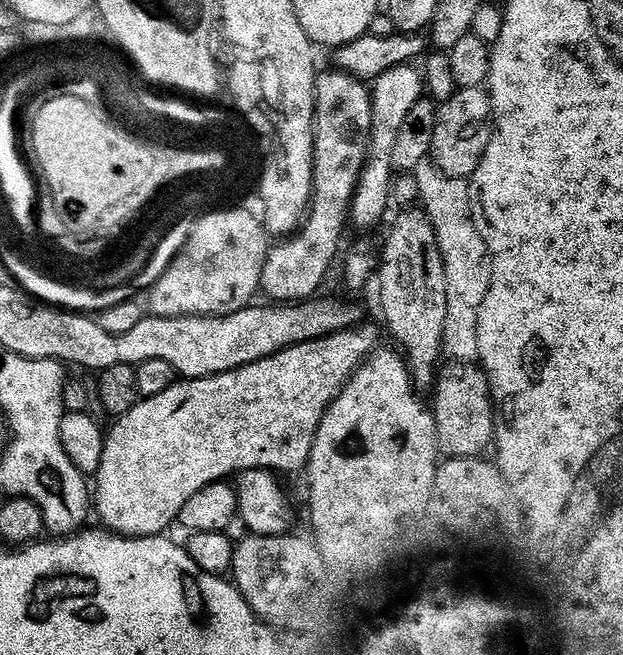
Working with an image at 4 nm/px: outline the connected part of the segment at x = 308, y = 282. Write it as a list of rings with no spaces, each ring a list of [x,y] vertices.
[[[330,68],[330,71],[319,71],[315,80],[315,114],[313,116],[312,145],[312,199],[308,201],[308,210],[304,213],[304,223],[292,233],[277,239],[269,247],[262,262],[260,275],[261,293],[265,292],[272,302],[300,302],[311,297],[312,292],[324,280],[336,251],[340,248],[340,235],[344,232],[344,220],[349,219],[352,194],[356,191],[356,179],[367,155],[368,141],[372,128],[371,93],[363,81]]]

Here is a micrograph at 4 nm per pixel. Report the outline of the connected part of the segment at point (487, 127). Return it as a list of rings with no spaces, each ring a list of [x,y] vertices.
[[[483,87],[457,88],[450,98],[439,101],[430,138],[430,159],[438,171],[454,178],[471,177],[492,137],[492,97]]]

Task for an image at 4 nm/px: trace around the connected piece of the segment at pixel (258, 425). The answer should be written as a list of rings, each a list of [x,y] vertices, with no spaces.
[[[361,322],[351,328],[344,328],[341,332],[332,332],[328,336],[319,336],[313,340],[303,340],[292,344],[289,348],[278,350],[269,356],[263,356],[261,360],[255,360],[249,364],[243,364],[237,368],[231,368],[225,372],[219,372],[213,376],[193,376],[191,378],[177,379],[175,384],[166,386],[162,394],[146,396],[136,401],[130,410],[115,417],[111,421],[112,429],[107,429],[104,438],[104,449],[102,450],[102,462],[94,474],[94,516],[107,531],[116,532],[119,536],[155,536],[165,531],[164,527],[175,521],[178,510],[190,494],[198,494],[202,486],[206,486],[215,480],[235,477],[237,472],[247,468],[266,468],[277,474],[284,472],[296,472],[308,463],[310,446],[314,442],[314,434],[318,430],[318,422],[326,410],[326,406],[340,392],[340,387],[348,381],[349,376],[365,356],[377,347],[376,328],[367,322]]]

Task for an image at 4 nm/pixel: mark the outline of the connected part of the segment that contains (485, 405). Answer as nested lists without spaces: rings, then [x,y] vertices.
[[[467,360],[441,363],[430,395],[432,417],[436,419],[436,442],[445,457],[480,456],[483,448],[493,443],[496,427],[492,417],[492,395],[479,363]]]

